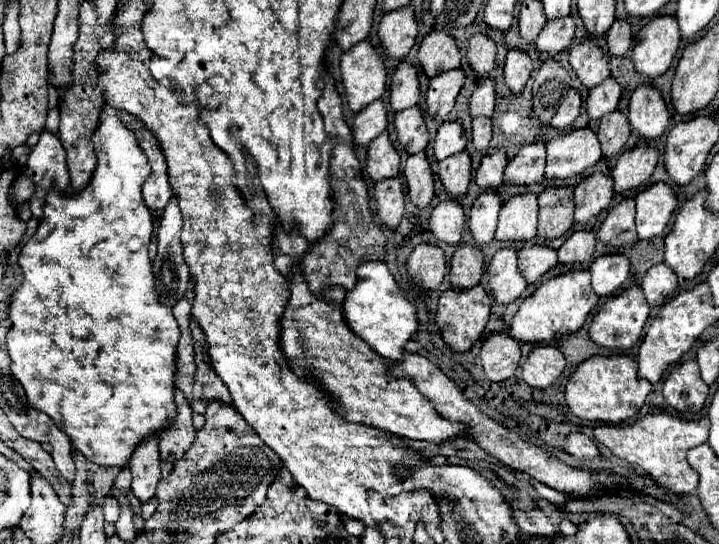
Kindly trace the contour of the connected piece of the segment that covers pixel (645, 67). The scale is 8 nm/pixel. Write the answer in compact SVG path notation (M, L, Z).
M674 15L650 19L636 35L634 67L648 79L656 79L668 71L680 45L678 21Z

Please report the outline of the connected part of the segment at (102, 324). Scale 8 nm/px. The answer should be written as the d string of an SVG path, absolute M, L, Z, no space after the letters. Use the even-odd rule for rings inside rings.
M106 107L102 109L96 137L96 155L98 165L92 175L90 185L80 193L68 193L60 195L58 191L50 191L46 197L44 207L44 219L38 225L38 231L34 237L24 245L18 263L24 271L22 285L12 293L12 303L8 309L8 319L12 321L12 329L6 335L6 349L12 357L12 373L22 383L26 391L28 403L36 409L46 413L68 437L76 451L80 451L86 459L92 463L98 463L102 467L126 467L130 461L132 451L136 445L140 445L146 437L162 433L162 429L170 427L176 419L176 405L174 405L174 389L176 389L176 345L180 339L178 323L172 315L172 309L166 305L160 305L156 289L154 289L154 273L152 263L148 259L148 243L152 239L152 215L146 211L146 203L142 199L142 183L150 175L150 165L146 155L142 153L136 137L132 131L126 131L126 125L118 119L116 109Z

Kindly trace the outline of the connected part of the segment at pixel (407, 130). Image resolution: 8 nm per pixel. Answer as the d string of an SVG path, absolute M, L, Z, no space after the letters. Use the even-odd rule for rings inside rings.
M420 105L396 113L396 131L398 131L398 141L410 155L426 149L428 127Z

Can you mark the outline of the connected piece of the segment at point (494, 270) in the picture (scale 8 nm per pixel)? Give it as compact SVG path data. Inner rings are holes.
M512 247L496 251L488 265L488 277L496 301L504 305L514 303L528 287L524 275L518 269L518 251Z

